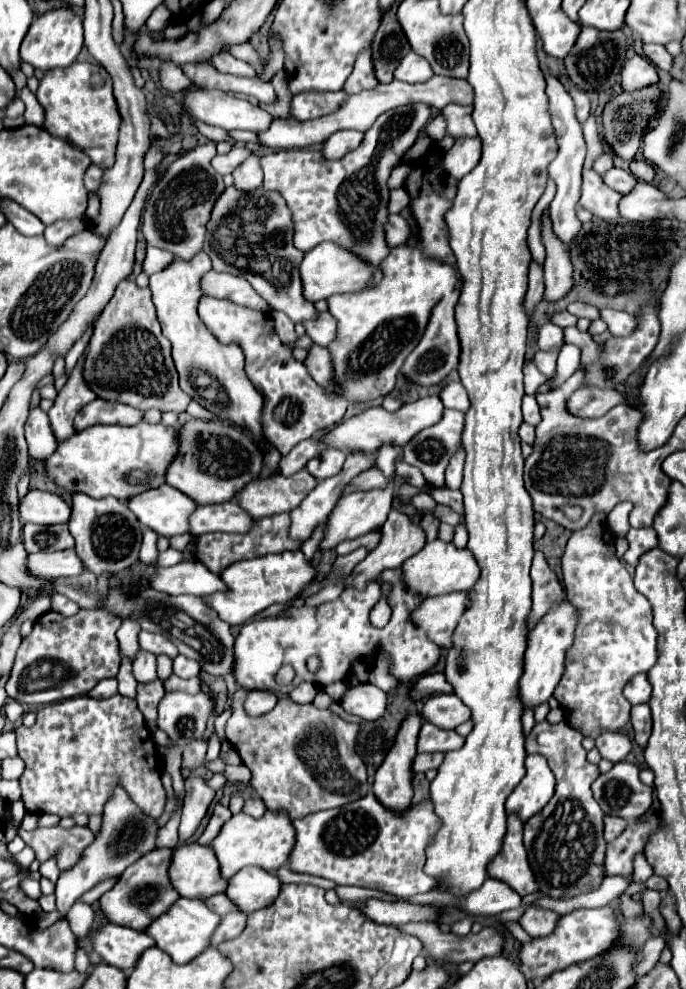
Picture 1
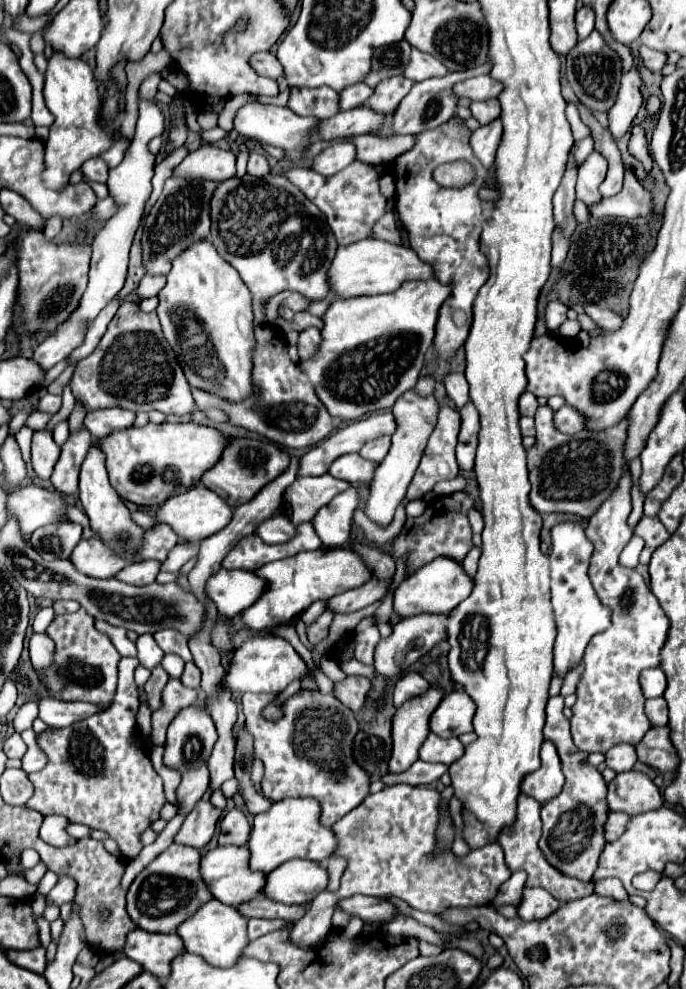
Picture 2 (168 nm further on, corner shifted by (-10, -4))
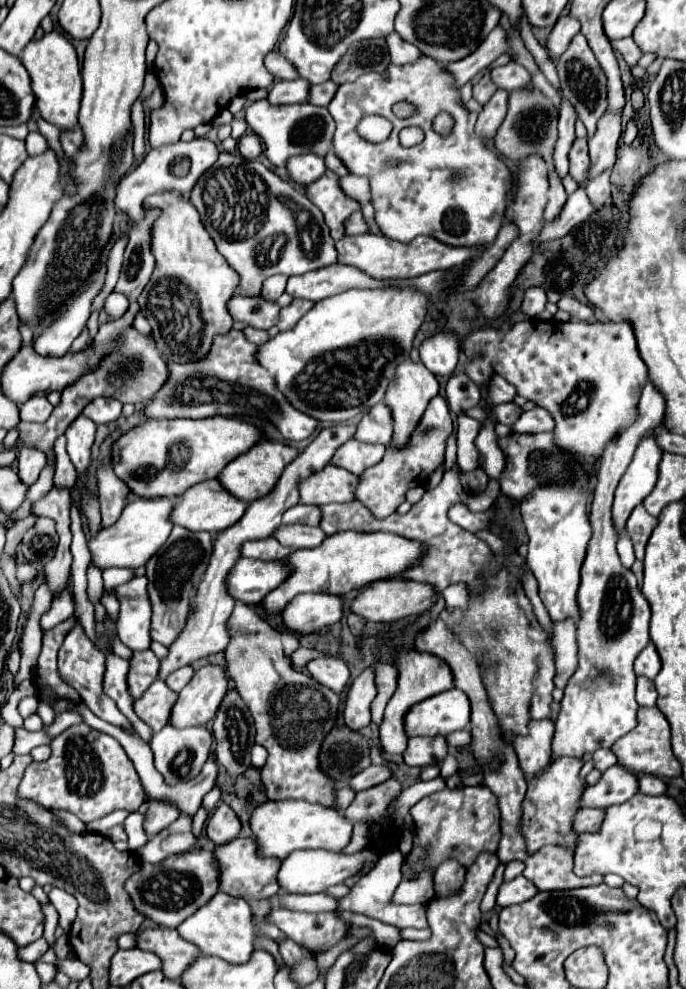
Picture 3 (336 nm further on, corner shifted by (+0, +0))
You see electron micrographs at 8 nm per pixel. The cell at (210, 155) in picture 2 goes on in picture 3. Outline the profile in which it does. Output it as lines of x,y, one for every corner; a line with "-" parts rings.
194,138
190,142
174,142
170,146
160,146
160,148
152,148
142,164
128,172
118,188
116,188
116,200
114,204
126,212
130,216
132,222
138,222
142,216
142,202
146,196
156,194
156,192
164,192
164,190
180,190
182,194
190,194
190,190
194,188
194,182
204,174
204,170
208,170
218,158
218,146
214,142
210,142
208,138

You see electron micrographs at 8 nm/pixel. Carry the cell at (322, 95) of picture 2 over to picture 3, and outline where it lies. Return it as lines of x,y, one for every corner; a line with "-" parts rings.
304,78
298,80
278,80
272,86
272,92
268,92
268,102
272,104
294,104
294,102
306,102
308,100
308,88
310,82

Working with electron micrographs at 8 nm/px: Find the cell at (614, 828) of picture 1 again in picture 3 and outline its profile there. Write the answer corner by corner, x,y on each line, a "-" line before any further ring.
580,808
574,816
574,830
578,830
578,834
596,832
602,826
602,816
604,810
600,808

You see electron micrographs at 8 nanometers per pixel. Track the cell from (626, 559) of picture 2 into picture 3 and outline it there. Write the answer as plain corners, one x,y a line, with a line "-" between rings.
622,534
620,540
618,540
618,544
616,544
616,548
618,548
618,556
620,556
622,566
624,568
632,568
632,564
634,564
634,550
632,550
630,536

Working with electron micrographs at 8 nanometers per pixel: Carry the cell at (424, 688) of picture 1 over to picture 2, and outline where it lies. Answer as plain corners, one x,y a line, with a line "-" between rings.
406,674
396,682
394,690
394,706
402,706
406,700
412,700
416,696
422,696
430,684
420,674

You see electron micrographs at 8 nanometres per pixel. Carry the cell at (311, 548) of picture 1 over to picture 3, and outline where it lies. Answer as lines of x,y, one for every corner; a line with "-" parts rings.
296,504
290,510
282,514
280,524
310,524
318,526
320,524
320,508
318,506
306,506
306,504

